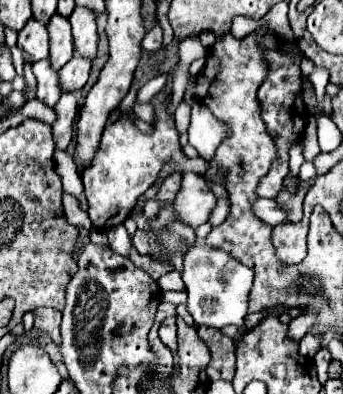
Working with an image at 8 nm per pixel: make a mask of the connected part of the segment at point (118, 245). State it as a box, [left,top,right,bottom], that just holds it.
[107,225,129,255]

